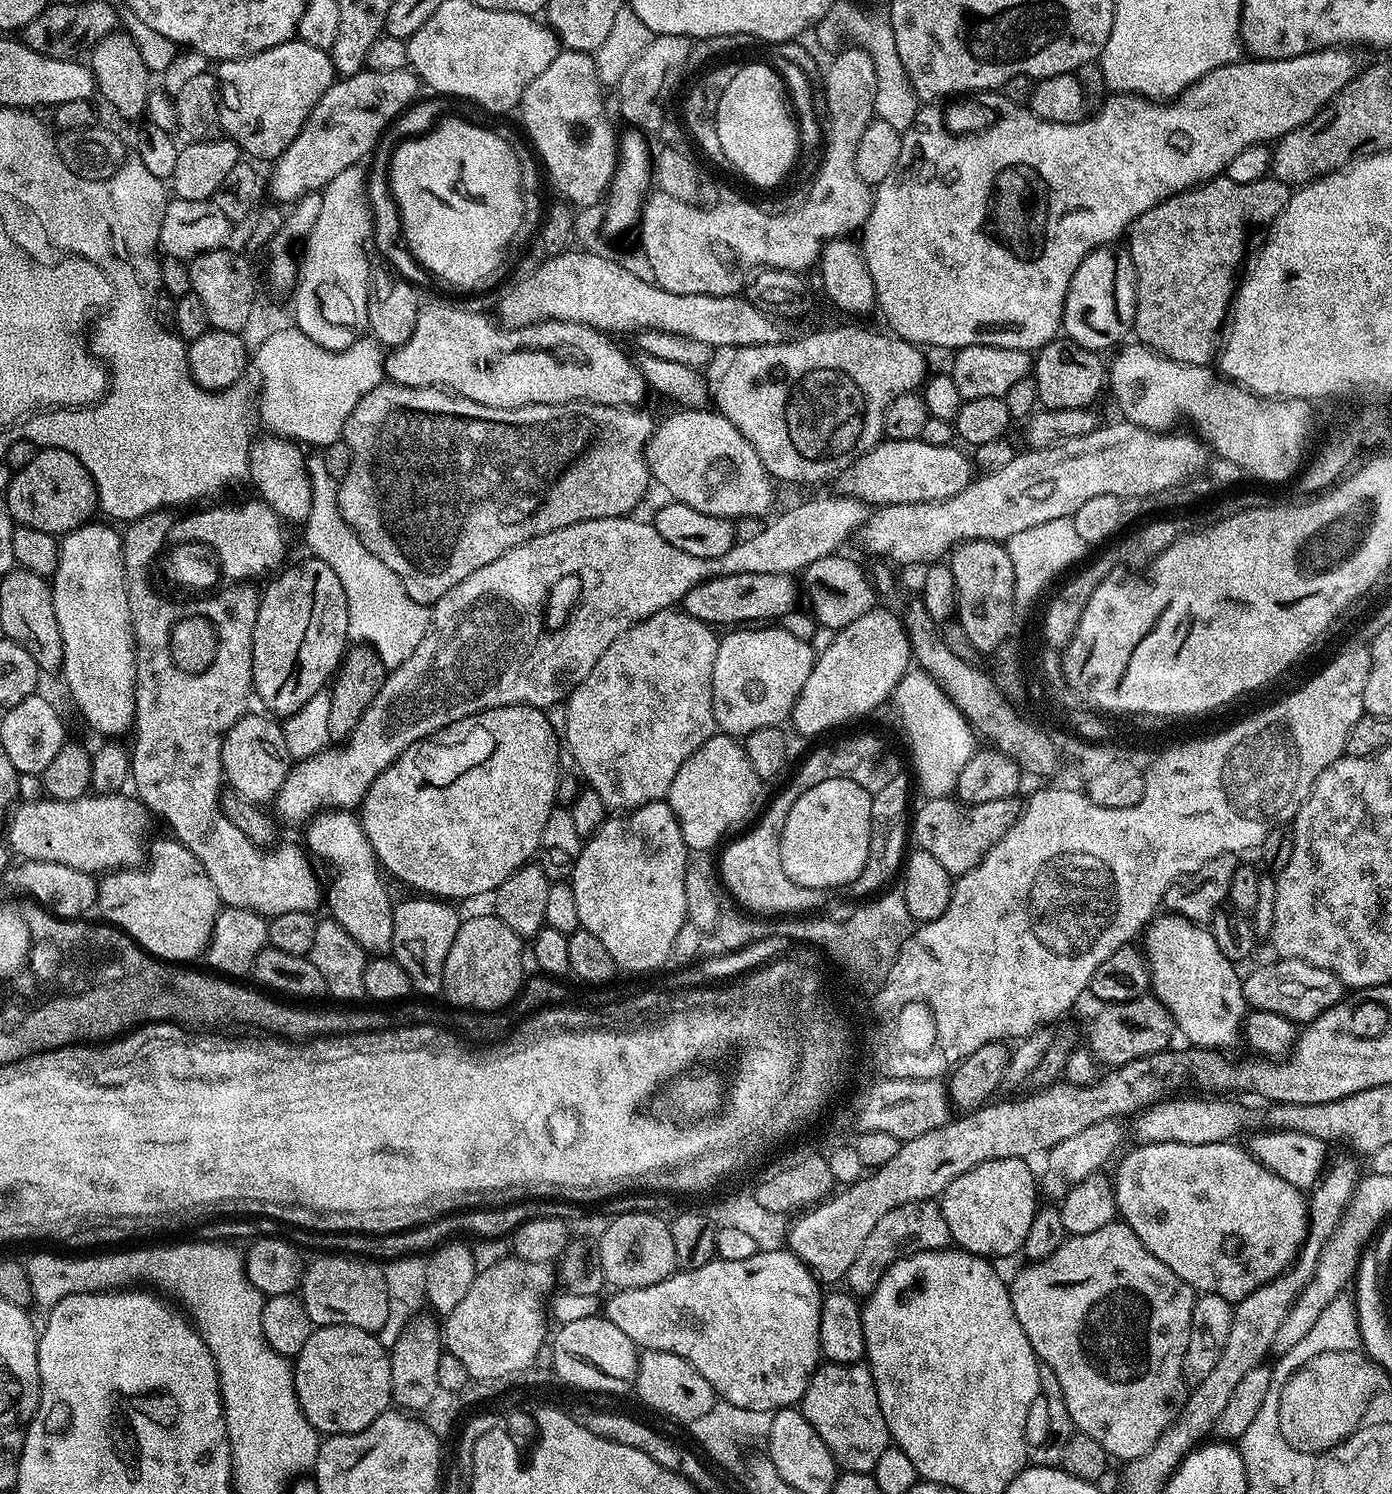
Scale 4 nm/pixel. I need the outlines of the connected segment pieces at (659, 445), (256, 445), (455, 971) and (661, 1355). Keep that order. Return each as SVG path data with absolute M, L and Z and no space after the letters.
M679 409L676 413L664 419L653 429L653 434L645 444L645 460L647 462L649 475L671 495L669 496L675 503L690 506L692 510L696 510L702 514L710 514L711 517L726 517L731 520L737 520L742 517L765 517L765 514L774 502L774 490L772 488L773 481L768 472L762 466L761 458L759 458L757 451L750 446L746 438L742 437L740 431L733 426L730 421L724 417L723 413L719 413L711 409Z
M271 434L255 439L248 454L249 481L253 483L259 499L270 507L287 523L305 523L310 512L312 497L311 480L308 476L307 461L301 447L293 441L286 441Z
M496 915L472 916L469 920L467 917L454 938L454 946L450 946L450 954L446 954L446 966L442 970L443 999L448 999L448 1004L457 1009L474 1012L495 1013L507 1009L519 996L526 979L526 952L520 949L520 944L522 937L514 934Z
M644 1350L639 1353L636 1362L636 1382L634 1396L637 1396L648 1408L669 1416L672 1420L691 1422L707 1414L716 1404L718 1397L713 1392L710 1382L686 1362L686 1358L678 1358L678 1354L670 1354L662 1350L653 1352Z

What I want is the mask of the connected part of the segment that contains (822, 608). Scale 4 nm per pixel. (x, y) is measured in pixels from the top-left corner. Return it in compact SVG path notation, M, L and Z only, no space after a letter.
M833 554L812 562L802 573L802 588L810 602L811 615L818 620L822 627L839 630L850 626L854 618L862 618L870 609L877 607L878 593L873 581L844 554Z

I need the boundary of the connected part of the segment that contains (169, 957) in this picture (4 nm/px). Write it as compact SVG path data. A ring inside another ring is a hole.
M175 838L156 840L152 844L152 857L148 860L148 872L144 866L128 866L123 870L113 870L101 875L96 889L95 907L105 921L119 927L120 931L132 937L145 953L157 956L160 962L192 962L195 956L205 955L214 930L214 922L222 907L218 890L210 882L210 874L194 858L185 844Z

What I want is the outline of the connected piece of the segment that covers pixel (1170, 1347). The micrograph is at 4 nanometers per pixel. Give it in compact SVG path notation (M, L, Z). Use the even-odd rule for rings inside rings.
M1113 1222L1081 1236L1069 1235L1050 1258L1029 1263L1027 1266L1029 1268L1022 1269L1017 1274L1016 1281L1011 1281L1010 1284L1014 1314L1018 1318L1018 1326L1026 1330L1026 1338L1030 1338L1030 1346L1037 1360L1043 1367L1054 1370L1054 1378L1058 1378L1058 1386L1062 1386L1062 1398L1066 1398L1066 1410L1070 1410L1075 1431L1094 1438L1094 1442L1098 1442L1098 1446L1102 1446L1102 1450L1106 1450L1113 1461L1127 1462L1142 1458L1176 1421L1188 1402L1190 1388L1184 1385L1184 1355L1192 1334L1192 1315L1198 1299L1196 1289L1178 1278L1178 1274L1174 1274L1174 1270L1170 1270L1166 1262L1158 1262L1158 1258L1154 1258L1154 1254L1150 1254L1150 1250L1142 1246L1138 1234L1134 1234L1134 1230L1130 1230L1130 1226L1123 1222Z

